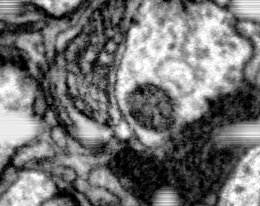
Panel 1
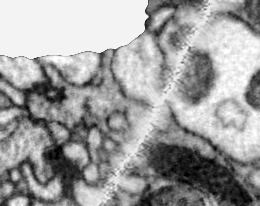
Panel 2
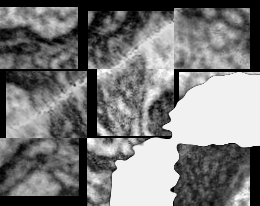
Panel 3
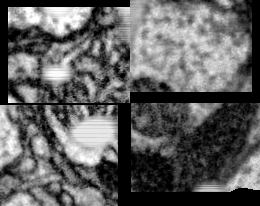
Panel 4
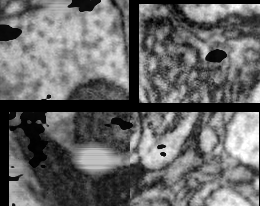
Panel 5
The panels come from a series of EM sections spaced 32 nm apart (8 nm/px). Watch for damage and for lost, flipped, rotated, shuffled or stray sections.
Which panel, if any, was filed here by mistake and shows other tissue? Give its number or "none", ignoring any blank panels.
2

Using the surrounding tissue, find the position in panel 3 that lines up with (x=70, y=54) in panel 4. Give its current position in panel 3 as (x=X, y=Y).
(x=58, y=57)

